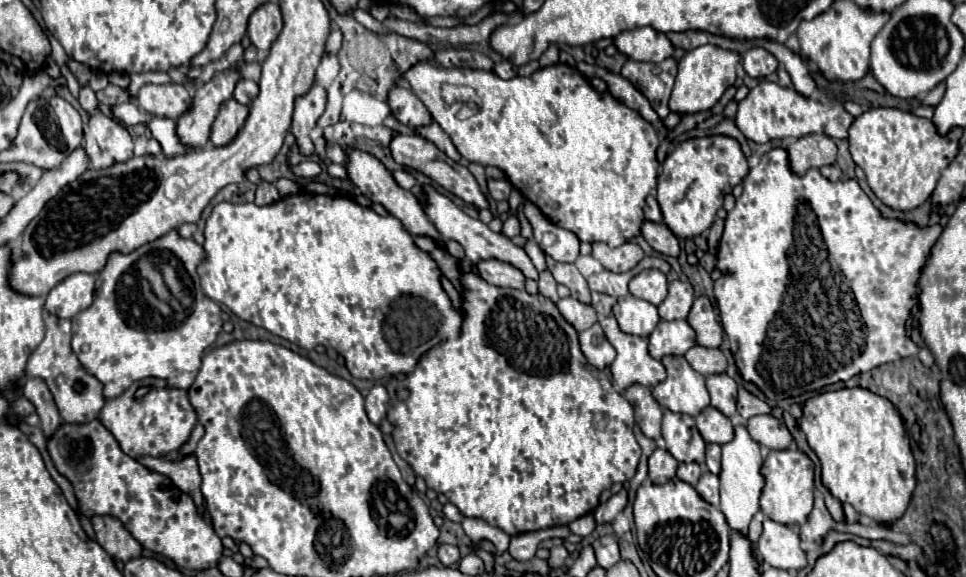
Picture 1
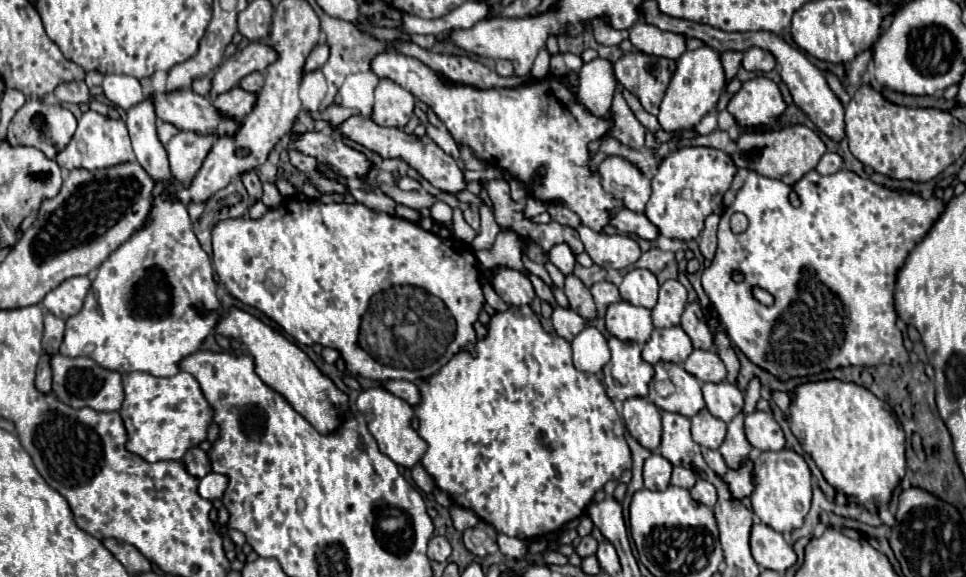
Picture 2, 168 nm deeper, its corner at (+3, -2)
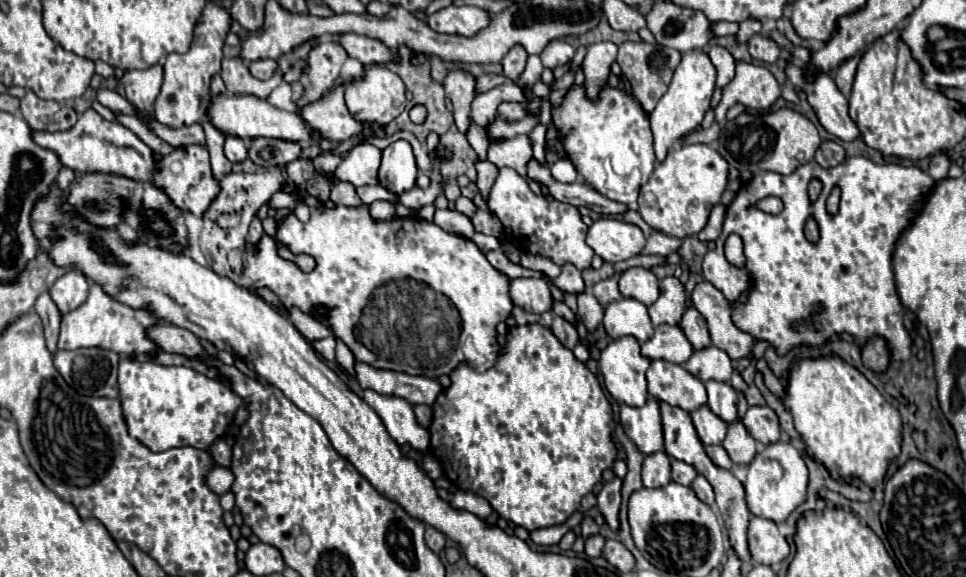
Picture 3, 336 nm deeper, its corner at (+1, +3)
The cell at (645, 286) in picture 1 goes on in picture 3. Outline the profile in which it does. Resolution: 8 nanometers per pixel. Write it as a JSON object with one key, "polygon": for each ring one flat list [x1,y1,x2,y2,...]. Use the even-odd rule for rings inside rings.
{"polygon":[[632,267,628,271,622,273,620,277,622,281,622,295,636,299,640,303,644,303,646,307,650,307,656,299,658,299,658,279,650,269,644,267]]}

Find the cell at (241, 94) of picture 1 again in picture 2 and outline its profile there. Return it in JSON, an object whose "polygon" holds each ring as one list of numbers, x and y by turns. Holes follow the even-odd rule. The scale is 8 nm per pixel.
{"polygon":[[252,72,240,80,240,88,252,94,258,94,260,86,264,86,264,76,260,72]]}

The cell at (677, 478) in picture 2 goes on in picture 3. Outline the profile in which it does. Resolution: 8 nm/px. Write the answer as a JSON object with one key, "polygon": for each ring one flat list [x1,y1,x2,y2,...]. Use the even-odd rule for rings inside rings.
{"polygon":[[672,459,672,481,680,483,680,485,690,485,696,477,696,469,684,461,678,461,678,459]]}

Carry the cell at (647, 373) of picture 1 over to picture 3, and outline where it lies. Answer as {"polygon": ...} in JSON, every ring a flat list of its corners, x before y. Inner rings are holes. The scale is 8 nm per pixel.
{"polygon":[[620,337,612,341,602,353,600,353,600,371,604,375,604,385,610,393,610,397,618,403,626,403,630,407,642,407,648,399,646,391,646,369,650,367,650,359,640,355,640,343,634,337]]}

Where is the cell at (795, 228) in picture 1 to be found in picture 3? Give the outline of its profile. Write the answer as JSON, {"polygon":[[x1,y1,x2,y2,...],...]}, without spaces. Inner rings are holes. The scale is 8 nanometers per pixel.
{"polygon":[[846,157,840,165,830,169,820,167,816,161,808,161,790,175,764,171,760,175,754,175,748,183,744,183,736,193,734,201,728,205,722,235,716,239,716,249,706,253,706,259,702,263,702,275,716,289,720,289,726,295,726,299,732,303,734,323,742,331,748,331,754,339,766,339,780,355,784,355,786,351,790,351,800,343,820,347,834,333,850,333,856,337,858,345,864,345,870,337,876,335,884,337,890,345,892,359,906,361,912,356,912,339,908,330,902,325,902,317,906,310,894,285,892,251,900,233,910,225,914,215,920,211,922,199,932,189,932,185,934,179,924,171,920,171,916,165,910,167,896,163,876,165,866,157],[812,177,820,179,824,187,820,197,810,207,808,183],[834,185,838,185,842,191,840,211,838,215,828,215,826,199],[768,195,782,199,784,203,782,213,768,215,756,207,748,207],[808,217,814,217,814,221,818,223,818,231,820,231,818,243,810,243,804,235,804,223],[730,233,740,235,744,241,744,255,746,255,744,267,734,267,724,257,724,241],[744,291,750,291,750,299,746,303,738,303,738,297]]}

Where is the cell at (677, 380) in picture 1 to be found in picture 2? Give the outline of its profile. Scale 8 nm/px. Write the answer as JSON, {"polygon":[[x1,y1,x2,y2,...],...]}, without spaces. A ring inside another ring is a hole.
{"polygon":[[658,362,654,370,656,376,650,384,648,398,660,410,692,418,704,408,700,382,692,374,688,374,680,364]]}

